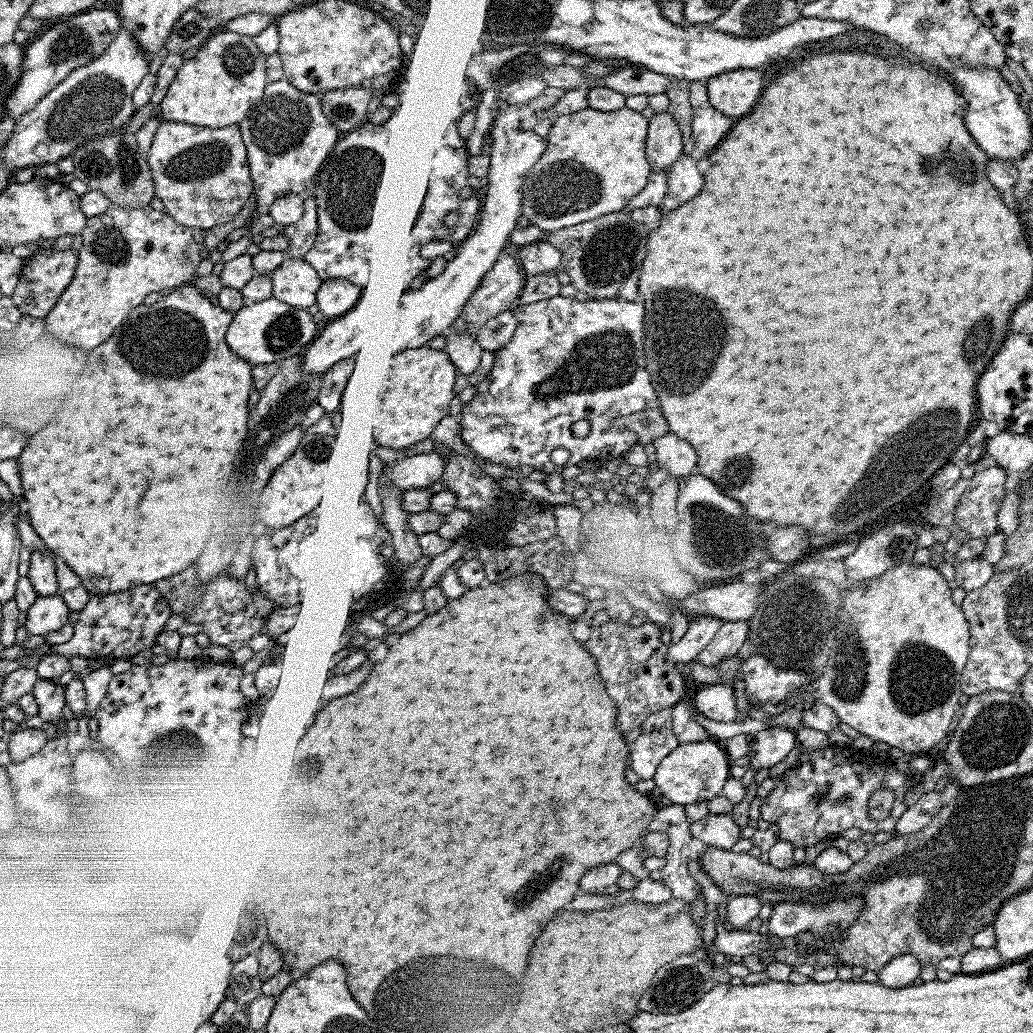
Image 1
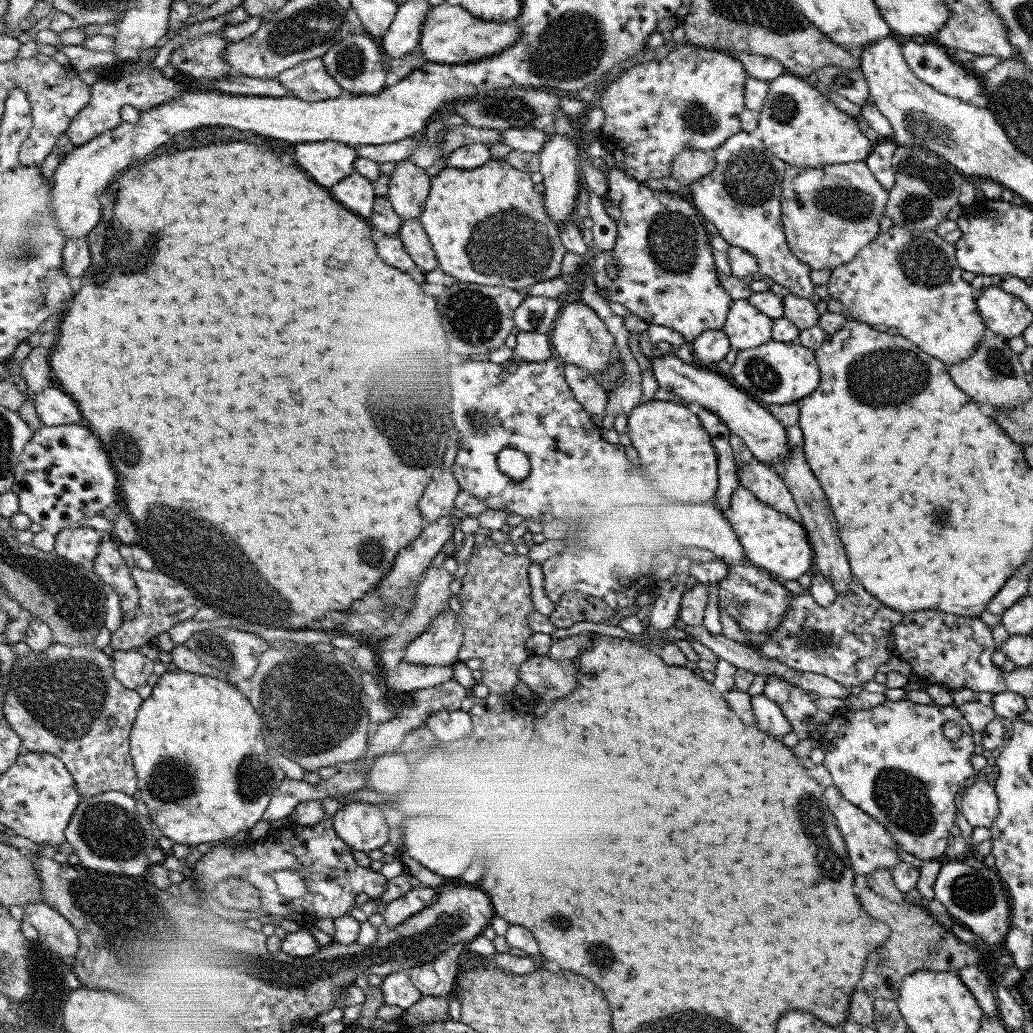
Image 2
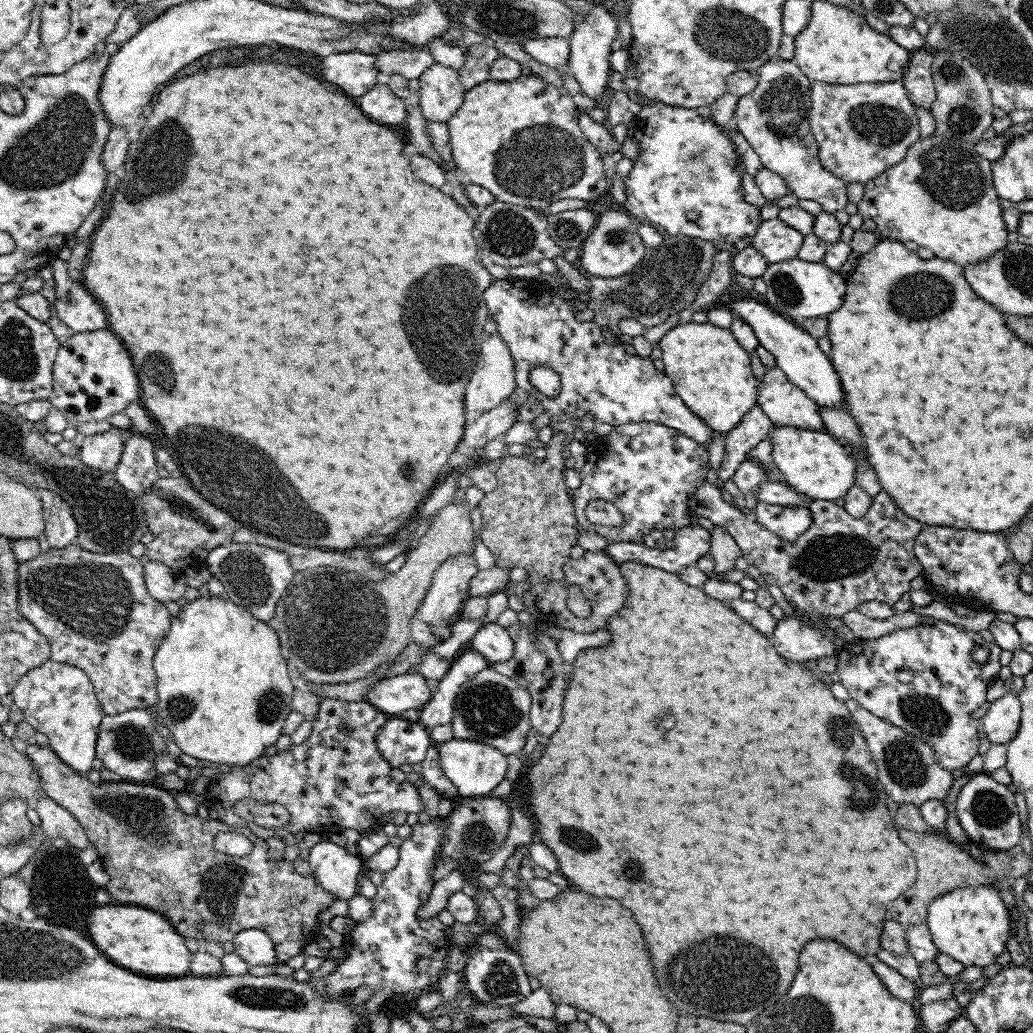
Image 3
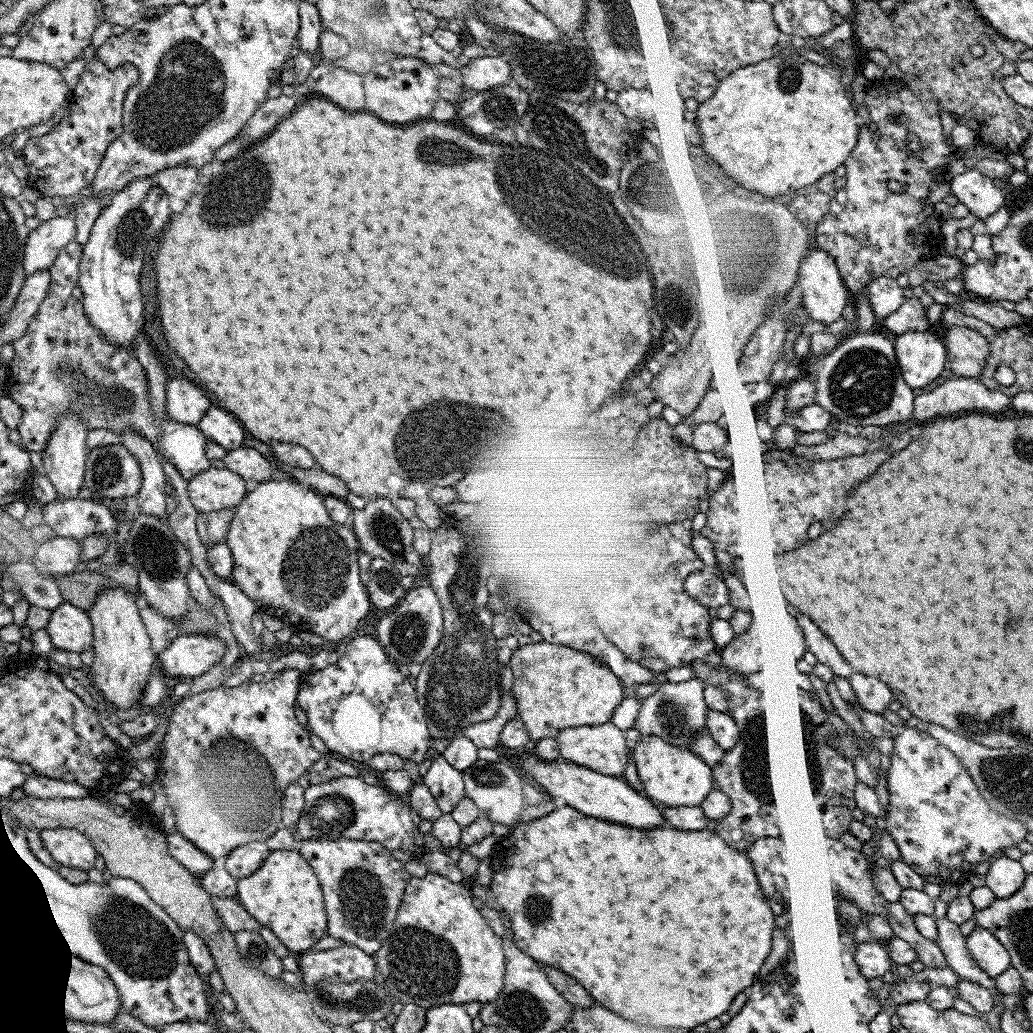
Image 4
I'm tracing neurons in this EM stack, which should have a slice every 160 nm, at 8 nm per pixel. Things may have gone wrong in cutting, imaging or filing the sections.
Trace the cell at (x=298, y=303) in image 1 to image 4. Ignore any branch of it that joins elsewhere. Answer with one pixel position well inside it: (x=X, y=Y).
(x=446, y=784)

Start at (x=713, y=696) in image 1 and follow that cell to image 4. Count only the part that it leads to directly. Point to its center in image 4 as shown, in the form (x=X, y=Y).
(x=825, y=293)

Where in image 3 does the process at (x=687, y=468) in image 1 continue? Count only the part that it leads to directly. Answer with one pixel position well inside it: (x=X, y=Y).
(x=494, y=382)

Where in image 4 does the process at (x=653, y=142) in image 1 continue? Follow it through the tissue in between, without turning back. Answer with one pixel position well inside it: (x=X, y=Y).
(x=211, y=492)

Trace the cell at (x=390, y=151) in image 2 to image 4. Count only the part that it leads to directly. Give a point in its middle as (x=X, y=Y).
(x=62, y=368)

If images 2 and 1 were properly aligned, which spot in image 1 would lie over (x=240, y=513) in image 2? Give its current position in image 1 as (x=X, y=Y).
(x=863, y=430)

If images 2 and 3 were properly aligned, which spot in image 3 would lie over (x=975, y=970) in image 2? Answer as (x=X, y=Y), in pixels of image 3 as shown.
(x=1001, y=893)

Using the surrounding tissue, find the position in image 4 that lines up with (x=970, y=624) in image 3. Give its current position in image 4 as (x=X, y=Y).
(x=903, y=872)

